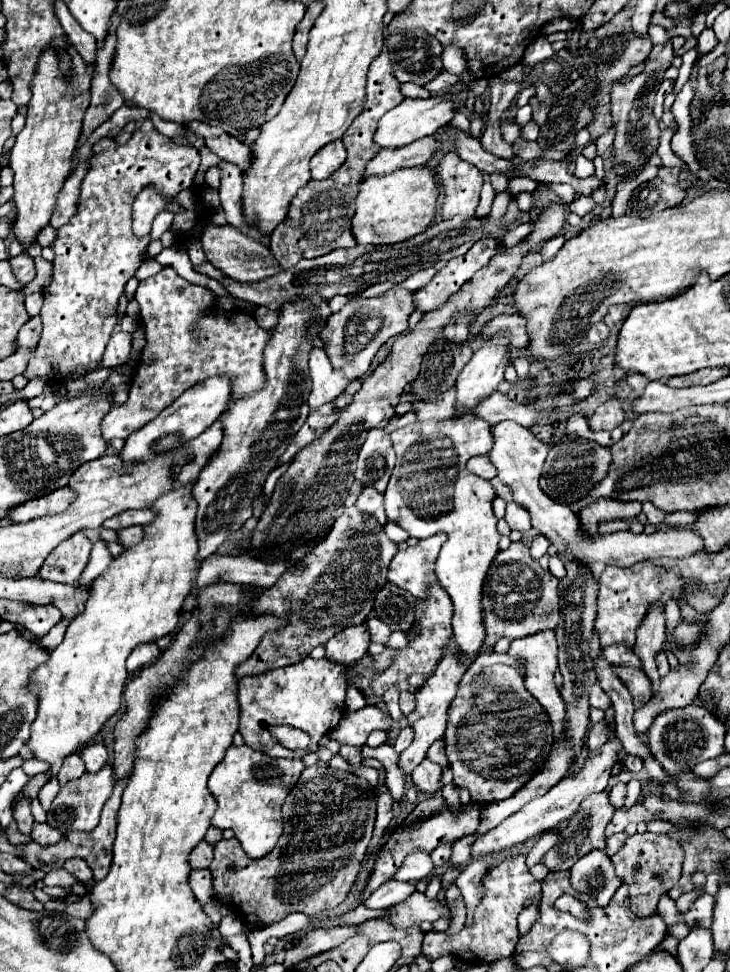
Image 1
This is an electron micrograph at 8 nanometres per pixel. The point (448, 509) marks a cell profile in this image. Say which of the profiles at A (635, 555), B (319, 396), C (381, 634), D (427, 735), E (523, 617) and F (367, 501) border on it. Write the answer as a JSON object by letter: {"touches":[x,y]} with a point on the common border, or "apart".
{"A":{"touches":[493,439]},"B":"apart","C":"apart","D":{"touches":[461,655]},"E":{"touches":[481,597]},"F":{"touches":[384,506]}}

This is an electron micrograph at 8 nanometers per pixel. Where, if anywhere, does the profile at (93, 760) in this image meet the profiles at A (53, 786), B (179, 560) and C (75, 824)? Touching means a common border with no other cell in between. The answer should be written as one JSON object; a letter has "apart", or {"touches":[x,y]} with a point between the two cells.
{"A":"apart","B":{"touches":[86,745]},"C":{"touches":[97,770]}}

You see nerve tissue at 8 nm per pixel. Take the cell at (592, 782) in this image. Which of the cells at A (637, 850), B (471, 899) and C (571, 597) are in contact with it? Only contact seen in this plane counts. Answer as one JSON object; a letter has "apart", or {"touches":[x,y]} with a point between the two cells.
{"A":"apart","B":{"touches":[481,855]},"C":{"touches":[513,814]}}

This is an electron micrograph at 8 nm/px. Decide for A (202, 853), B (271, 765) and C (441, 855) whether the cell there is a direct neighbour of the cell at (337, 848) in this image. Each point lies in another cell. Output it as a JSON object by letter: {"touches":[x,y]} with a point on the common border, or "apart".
{"A":{"touches":[213,856]},"B":{"touches":[283,824]},"C":"apart"}

